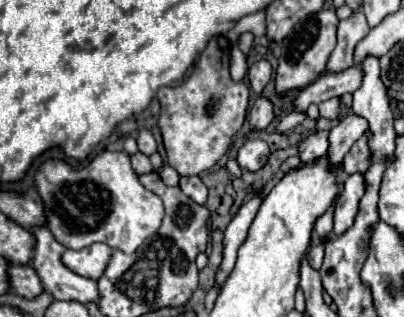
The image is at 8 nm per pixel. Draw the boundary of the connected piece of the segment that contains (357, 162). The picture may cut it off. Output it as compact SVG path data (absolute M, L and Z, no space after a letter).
M366 131L362 138L358 138L354 142L354 148L350 148L350 152L344 156L342 160L342 172L344 174L356 174L356 172L364 172L370 164L370 150L366 140L370 137L370 132Z

